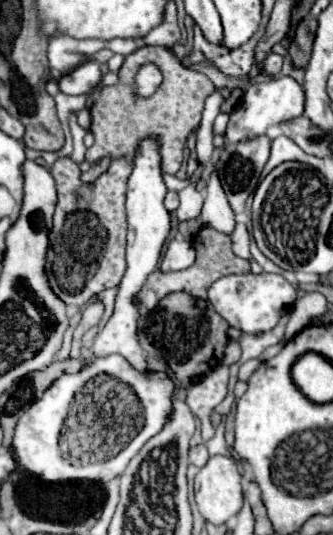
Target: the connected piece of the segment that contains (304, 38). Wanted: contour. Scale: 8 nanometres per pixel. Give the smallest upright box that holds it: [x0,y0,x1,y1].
[288,20,316,68]

